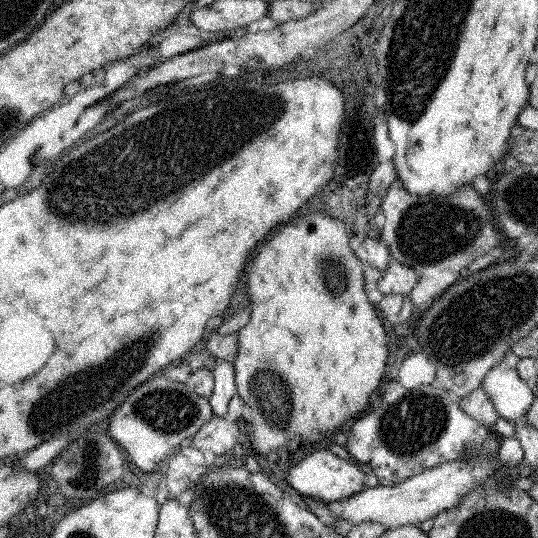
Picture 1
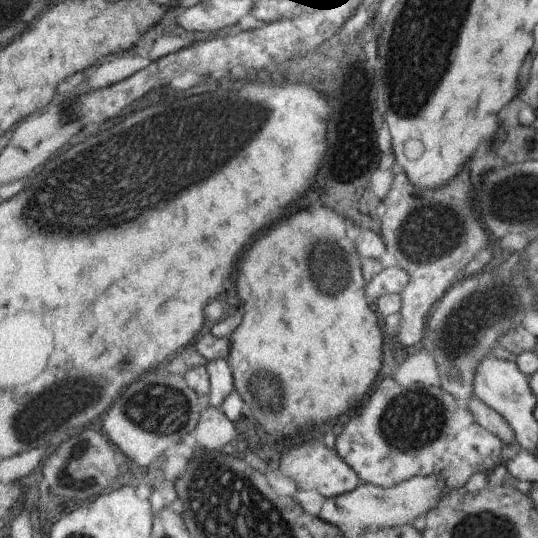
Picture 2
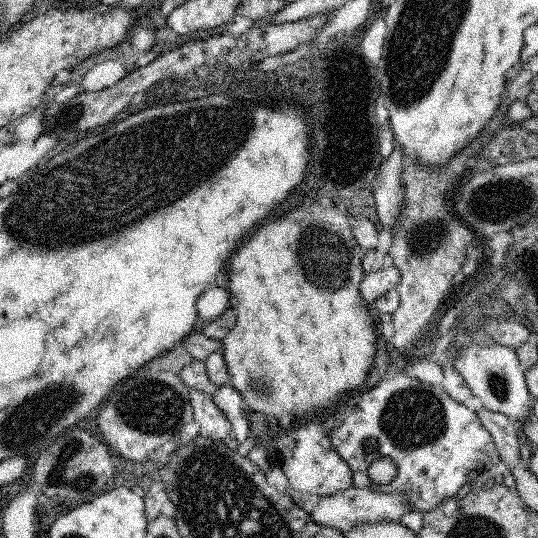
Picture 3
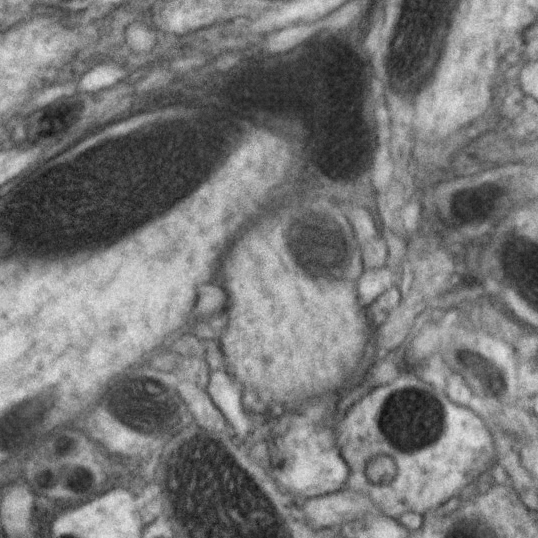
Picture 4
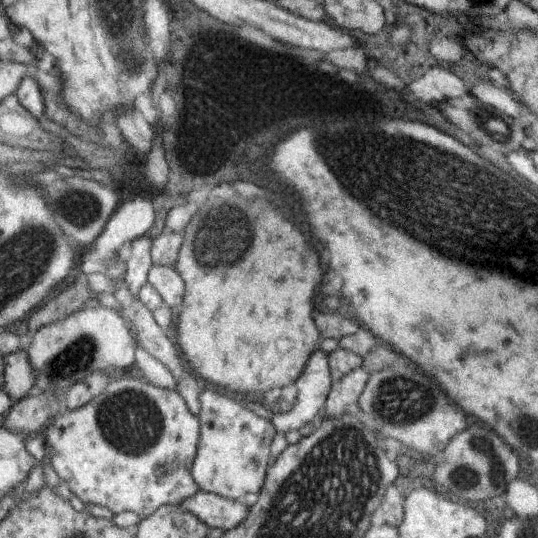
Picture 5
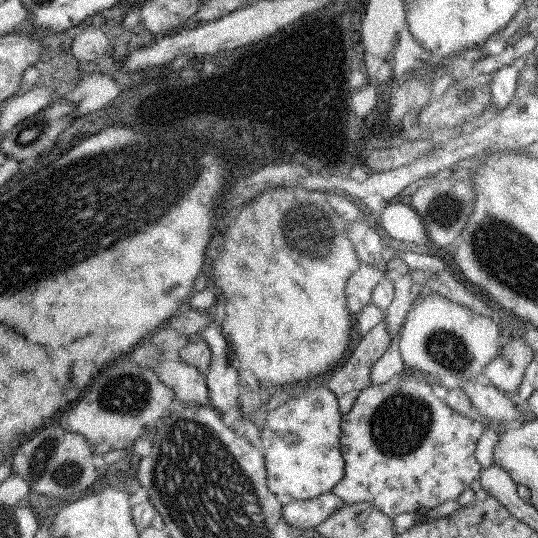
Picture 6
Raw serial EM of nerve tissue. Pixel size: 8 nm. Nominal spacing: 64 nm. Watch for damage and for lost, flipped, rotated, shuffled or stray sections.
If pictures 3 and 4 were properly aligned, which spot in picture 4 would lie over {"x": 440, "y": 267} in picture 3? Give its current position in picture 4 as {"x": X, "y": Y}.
{"x": 440, "y": 267}

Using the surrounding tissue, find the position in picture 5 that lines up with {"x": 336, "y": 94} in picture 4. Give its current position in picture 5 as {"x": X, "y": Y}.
{"x": 201, "y": 94}

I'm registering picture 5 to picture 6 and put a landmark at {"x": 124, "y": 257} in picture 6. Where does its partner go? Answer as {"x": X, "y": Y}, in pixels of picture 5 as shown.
{"x": 413, "y": 257}

